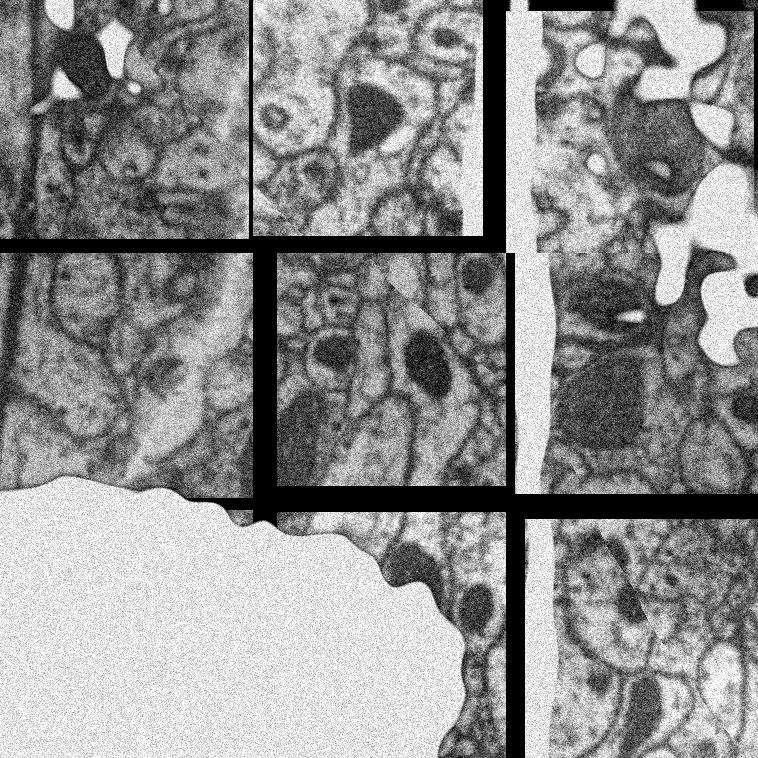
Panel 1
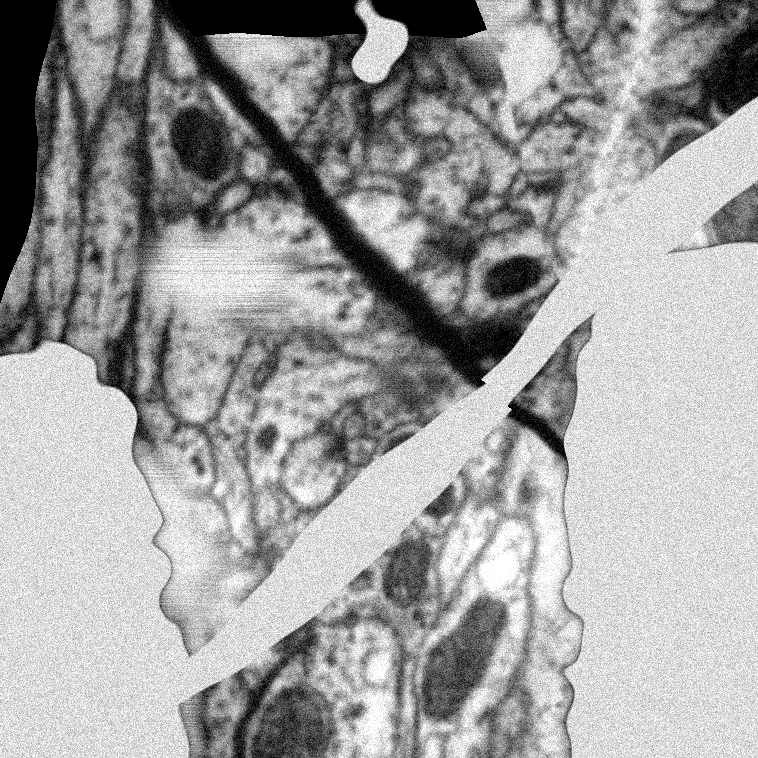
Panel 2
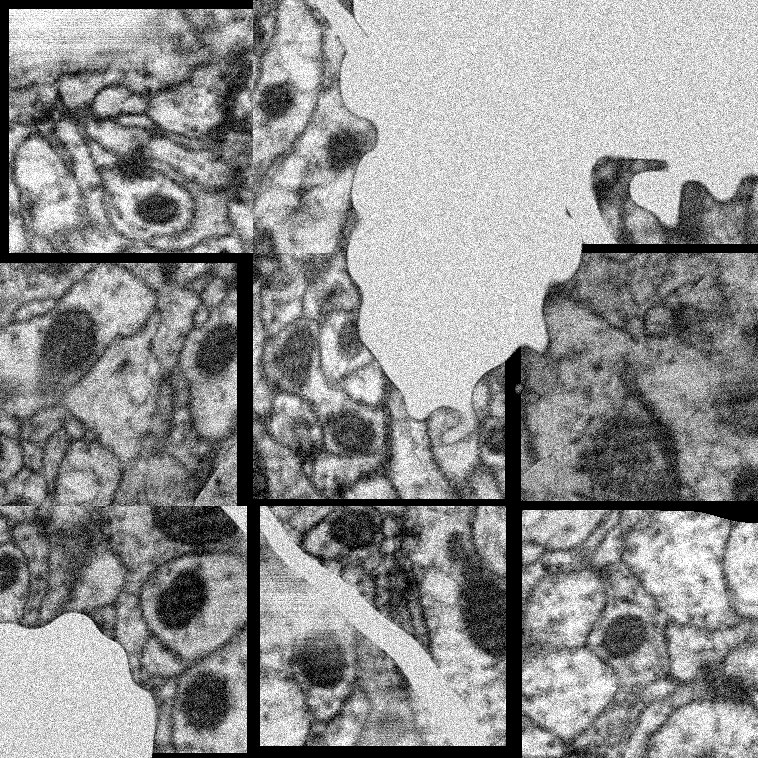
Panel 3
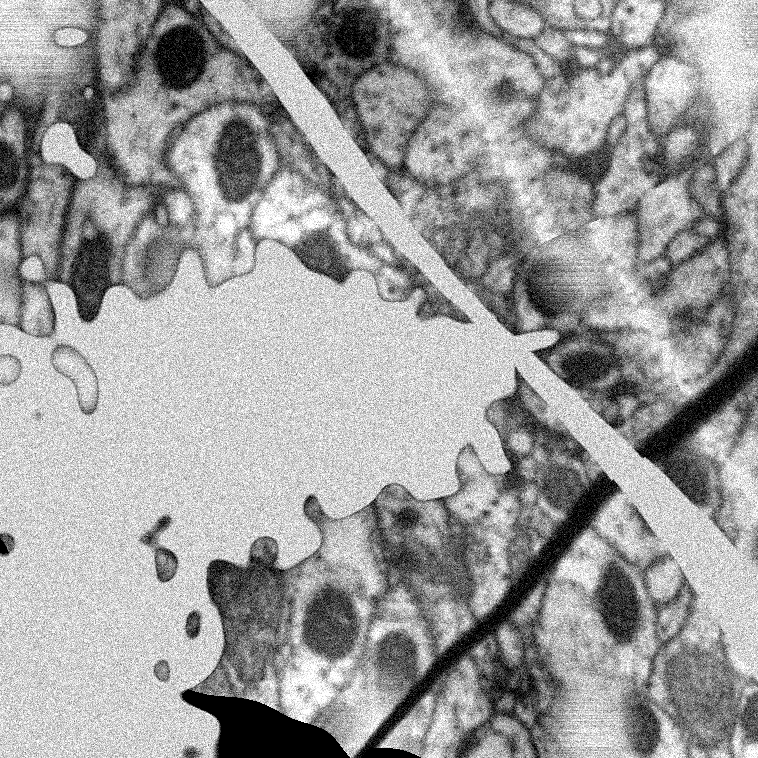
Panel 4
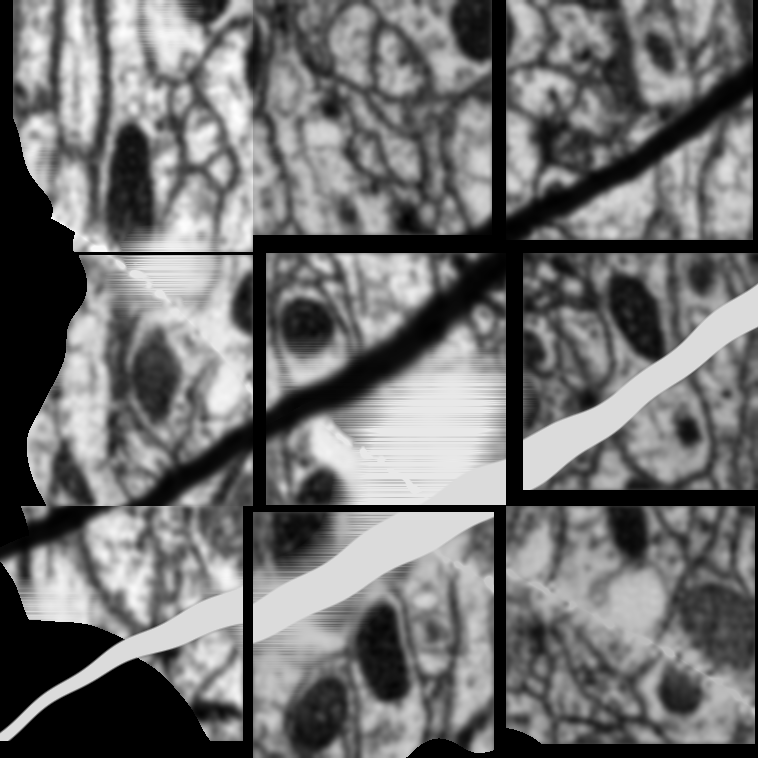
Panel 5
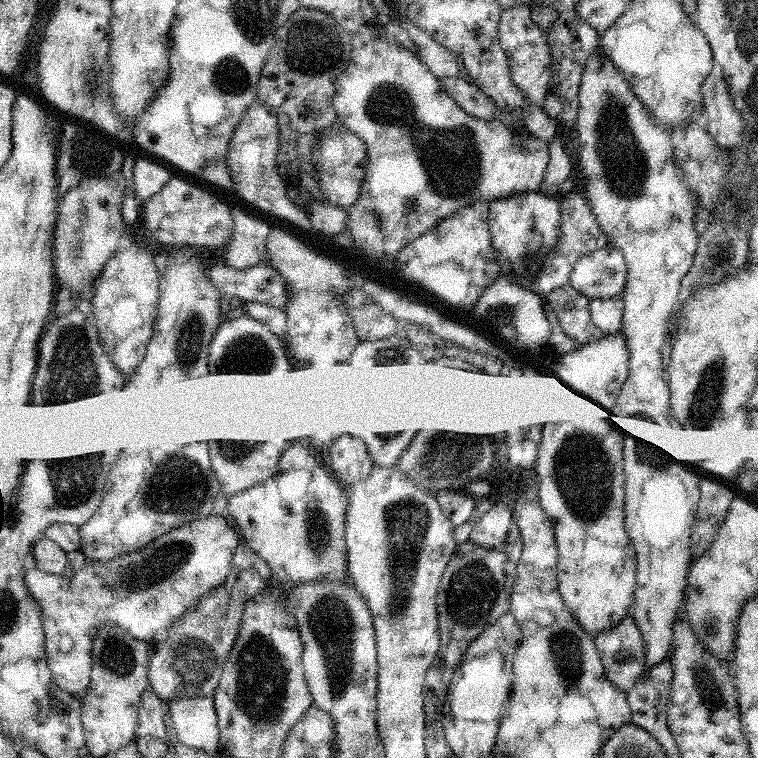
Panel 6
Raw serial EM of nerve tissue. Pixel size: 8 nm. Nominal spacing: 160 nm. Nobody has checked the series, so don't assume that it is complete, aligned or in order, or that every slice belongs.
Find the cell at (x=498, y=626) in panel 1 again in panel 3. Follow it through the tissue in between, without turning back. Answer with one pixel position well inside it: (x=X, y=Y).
(x=323, y=658)

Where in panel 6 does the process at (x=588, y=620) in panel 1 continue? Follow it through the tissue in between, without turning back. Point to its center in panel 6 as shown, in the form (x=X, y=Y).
(x=581, y=473)

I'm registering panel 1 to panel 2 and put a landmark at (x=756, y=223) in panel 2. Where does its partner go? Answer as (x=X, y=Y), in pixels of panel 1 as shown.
(x=657, y=130)

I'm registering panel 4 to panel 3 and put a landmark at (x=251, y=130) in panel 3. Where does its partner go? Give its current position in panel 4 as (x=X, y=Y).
(x=452, y=23)

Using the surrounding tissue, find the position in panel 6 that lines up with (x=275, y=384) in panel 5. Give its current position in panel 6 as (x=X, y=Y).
(x=210, y=481)

